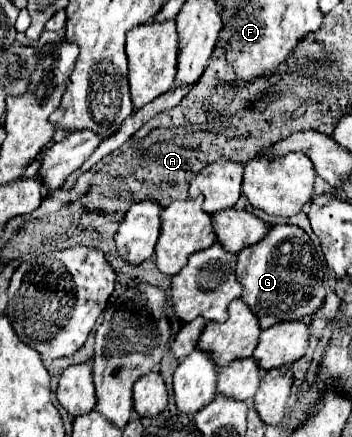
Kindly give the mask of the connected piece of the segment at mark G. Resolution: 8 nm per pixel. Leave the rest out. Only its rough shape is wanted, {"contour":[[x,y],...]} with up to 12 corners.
{"contour":[[273,225],[237,255],[261,329],[325,303],[323,251]]}

